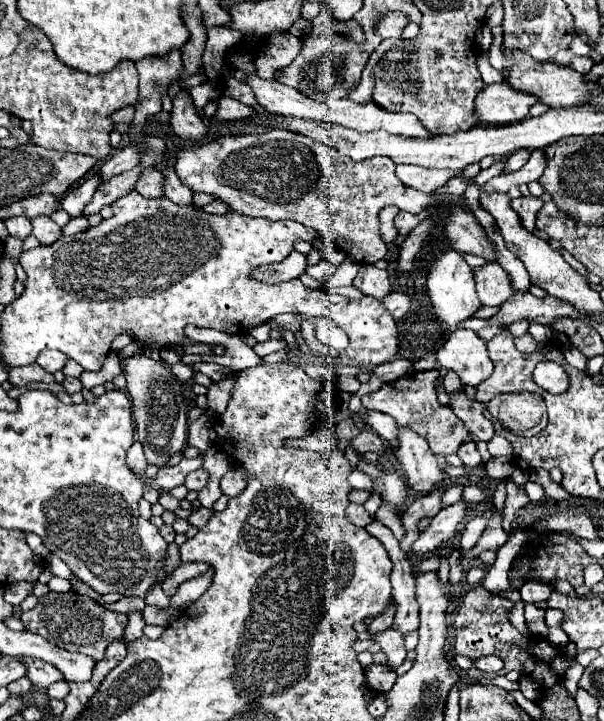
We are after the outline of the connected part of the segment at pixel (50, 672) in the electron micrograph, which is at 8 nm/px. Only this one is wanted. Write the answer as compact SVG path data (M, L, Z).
M23 658L23 662L27 664L27 676L29 676L29 680L35 686L39 686L39 688L47 688L53 682L63 680L61 672L53 664L49 664L49 662L41 662L39 658Z

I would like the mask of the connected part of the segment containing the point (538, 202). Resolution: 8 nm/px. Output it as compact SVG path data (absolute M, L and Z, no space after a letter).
M521 196L517 200L513 200L513 208L517 210L517 214L521 216L521 222L527 230L535 230L535 218L537 212L543 208L543 200L539 196Z

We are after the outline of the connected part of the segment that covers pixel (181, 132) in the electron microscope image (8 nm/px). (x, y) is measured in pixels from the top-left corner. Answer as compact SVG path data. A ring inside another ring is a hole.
M181 90L179 98L173 100L171 126L173 126L173 132L183 140L203 142L207 138L207 128L203 120L197 116L193 100L187 90Z

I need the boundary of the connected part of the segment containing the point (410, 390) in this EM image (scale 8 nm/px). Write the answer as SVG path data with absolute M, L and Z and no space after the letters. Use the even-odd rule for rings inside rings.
M431 370L431 372L413 372L407 374L395 382L387 382L383 384L379 390L361 396L361 402L367 410L379 410L385 412L389 416L395 418L395 422L399 426L409 426L413 428L419 436L423 436L429 442L429 448L433 450L433 454L445 462L447 456L455 454L461 446L461 442L465 442L469 438L469 430L465 428L465 424L453 414L453 410L449 410L447 406L443 406L437 400L437 392L435 392L435 380L437 380L439 372Z

